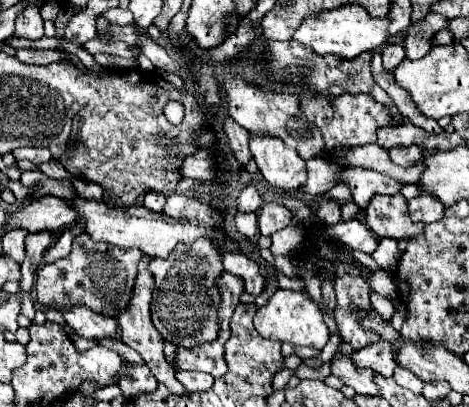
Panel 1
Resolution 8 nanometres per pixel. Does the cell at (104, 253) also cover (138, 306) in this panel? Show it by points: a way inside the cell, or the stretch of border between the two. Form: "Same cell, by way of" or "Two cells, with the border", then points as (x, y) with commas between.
Two cells, with the border (116, 318), (118, 318), (119, 313), (129, 304), (131, 293), (133, 292), (133, 287), (135, 284), (135, 279), (137, 278), (138, 264), (144, 256)

